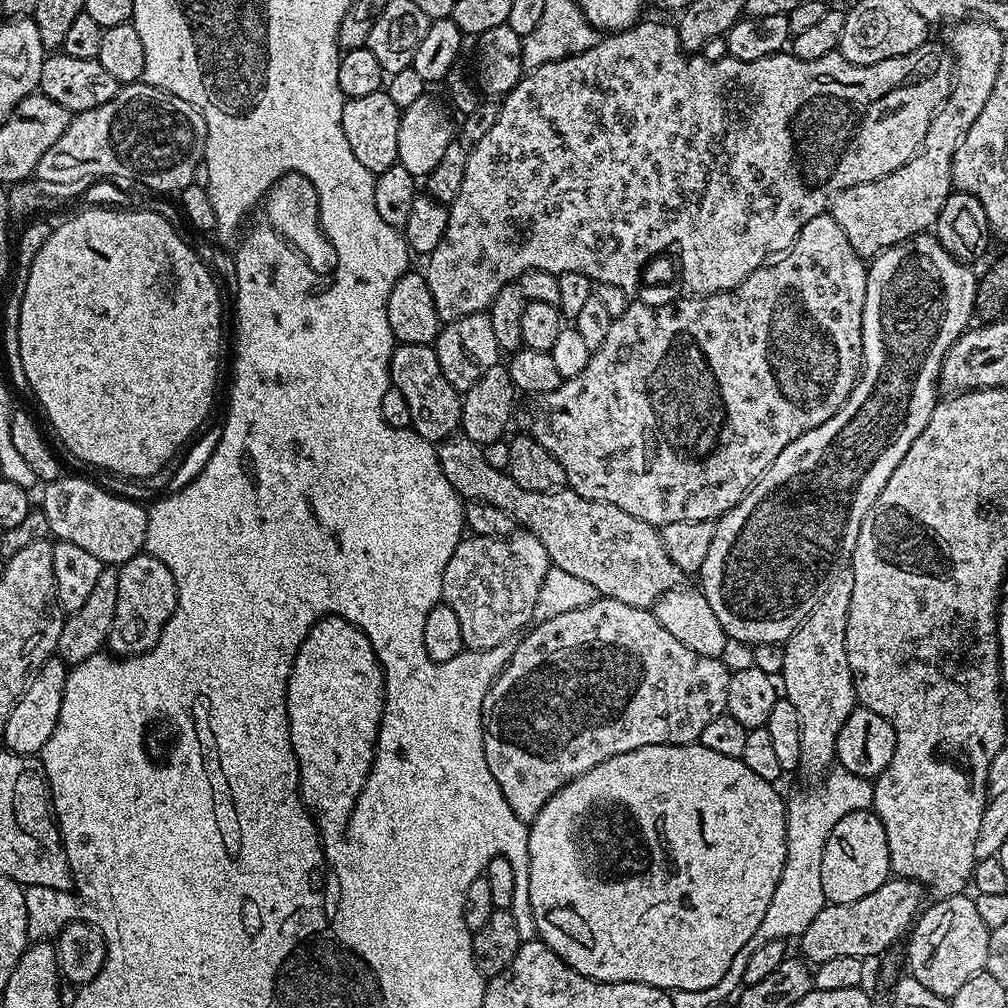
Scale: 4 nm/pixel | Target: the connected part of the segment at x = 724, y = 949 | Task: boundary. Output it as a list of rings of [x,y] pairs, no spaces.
[[[699,742],[694,744],[650,744],[634,751],[611,756],[601,763],[595,764],[590,770],[586,770],[581,776],[571,777],[567,783],[561,785],[548,797],[540,812],[530,821],[528,828],[529,902],[533,907],[533,918],[539,939],[550,945],[571,968],[578,970],[583,976],[589,976],[591,980],[603,980],[605,984],[638,982],[665,990],[677,988],[676,992],[680,994],[716,988],[723,976],[731,969],[732,963],[740,959],[740,952],[755,941],[758,926],[762,926],[762,918],[766,918],[770,898],[774,898],[778,878],[782,878],[782,866],[786,862],[786,842],[788,841],[788,810],[785,797],[783,795],[780,797],[780,792],[776,787],[777,785],[773,781],[754,774],[754,770],[750,770],[750,766],[746,766],[740,757],[715,753],[709,747],[702,747]]]

